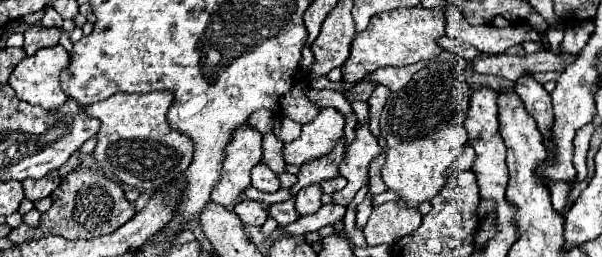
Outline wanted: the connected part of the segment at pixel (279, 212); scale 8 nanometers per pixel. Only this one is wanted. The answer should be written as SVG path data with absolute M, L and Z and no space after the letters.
M290 199L290 201L284 201L284 203L274 203L274 205L270 205L268 213L270 213L270 217L276 219L276 223L278 223L280 227L282 227L282 225L288 225L288 223L292 223L292 221L298 219L298 213L296 213L296 209L294 209L294 201L292 201L292 199Z

